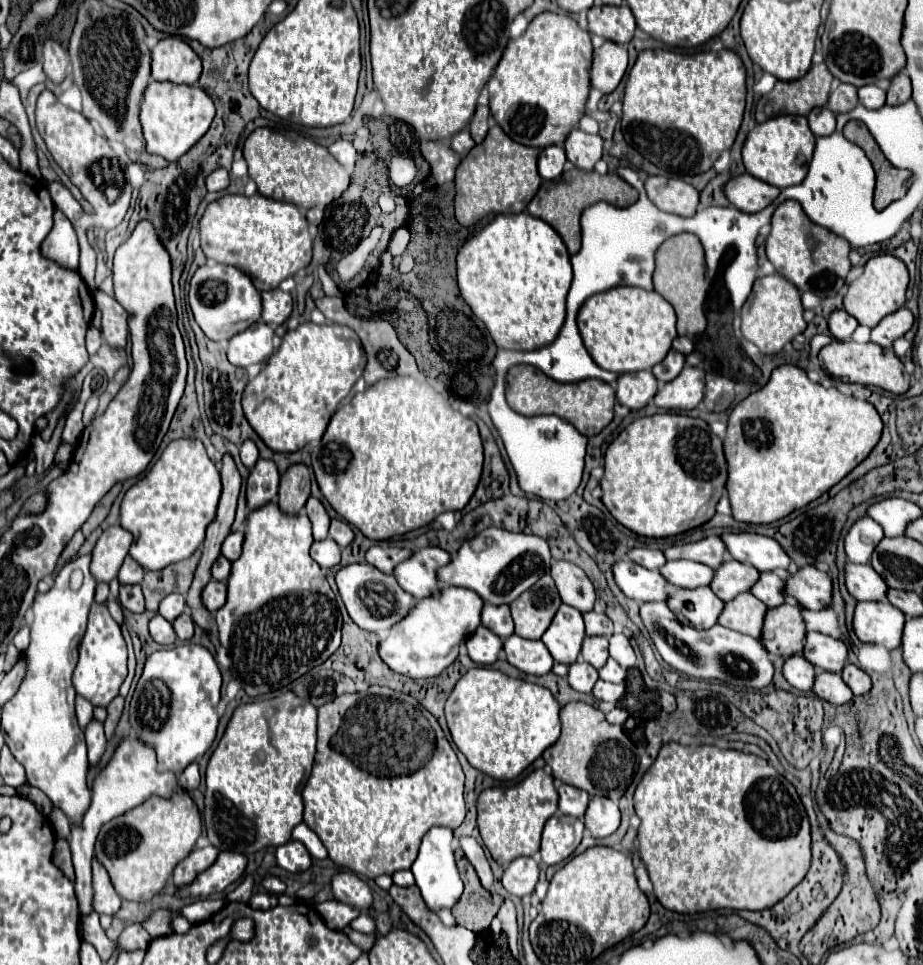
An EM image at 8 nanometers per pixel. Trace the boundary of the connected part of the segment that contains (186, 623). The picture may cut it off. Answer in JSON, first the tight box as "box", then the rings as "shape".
{"box":[173,613,193,641],"shape":[[[183,613],[179,615],[175,621],[173,621],[173,629],[175,629],[175,635],[181,639],[181,641],[189,641],[193,637],[193,619],[189,613]]]}

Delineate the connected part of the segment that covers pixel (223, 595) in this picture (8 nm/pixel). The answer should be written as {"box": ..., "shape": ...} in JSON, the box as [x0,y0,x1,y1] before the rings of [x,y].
{"box":[201,581,227,613],"shape":[[[209,581],[201,591],[201,601],[203,601],[205,609],[209,609],[211,613],[215,613],[219,607],[223,607],[225,599],[227,599],[227,587],[221,581]]]}

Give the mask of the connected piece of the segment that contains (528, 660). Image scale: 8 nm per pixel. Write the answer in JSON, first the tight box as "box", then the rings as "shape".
{"box":[503,635,553,675],"shape":[[[511,635],[503,643],[507,661],[523,673],[545,675],[553,667],[553,657],[543,645],[543,641],[529,641],[519,635]]]}

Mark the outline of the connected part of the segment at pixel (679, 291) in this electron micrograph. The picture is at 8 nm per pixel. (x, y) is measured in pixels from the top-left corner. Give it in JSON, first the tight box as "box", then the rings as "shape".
{"box":[653,233,707,337],"shape":[[[679,233],[663,243],[663,247],[657,251],[657,271],[653,275],[653,285],[655,291],[675,307],[679,335],[693,337],[705,331],[707,327],[707,319],[703,313],[703,303],[707,295],[705,251],[701,241],[693,233]]]}

